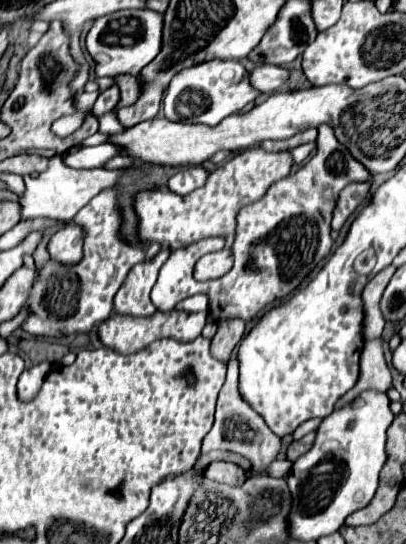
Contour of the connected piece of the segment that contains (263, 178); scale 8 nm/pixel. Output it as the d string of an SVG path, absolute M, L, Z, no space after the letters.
M252 147L240 151L236 157L214 169L206 185L192 191L190 195L178 195L170 189L140 191L134 195L134 211L138 215L138 239L144 245L158 243L162 249L168 251L188 247L208 237L222 237L226 239L226 245L232 245L238 211L262 199L268 187L280 179L286 179L290 171L292 157L288 151L266 153L262 147Z

